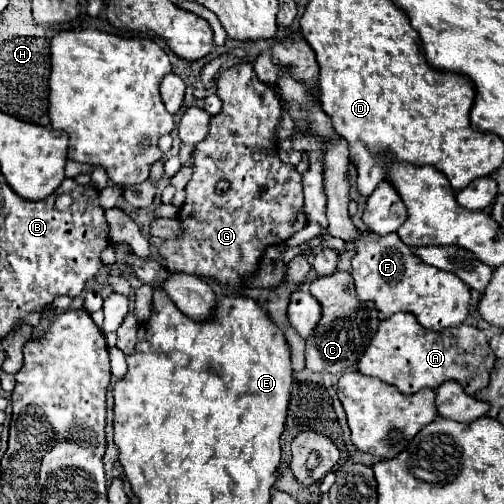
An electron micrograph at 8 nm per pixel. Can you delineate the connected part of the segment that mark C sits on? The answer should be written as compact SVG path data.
M334 272L330 276L316 278L308 284L308 292L320 302L322 318L316 324L312 336L306 340L306 368L332 374L354 368L378 330L380 312L372 302L356 300L354 280L348 272Z

